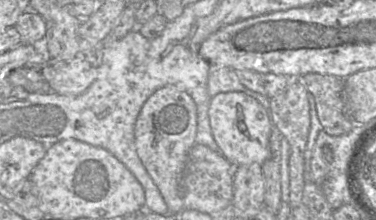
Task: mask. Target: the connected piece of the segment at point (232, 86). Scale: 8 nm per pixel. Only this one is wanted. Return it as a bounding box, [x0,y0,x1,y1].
[207,66,270,111]

